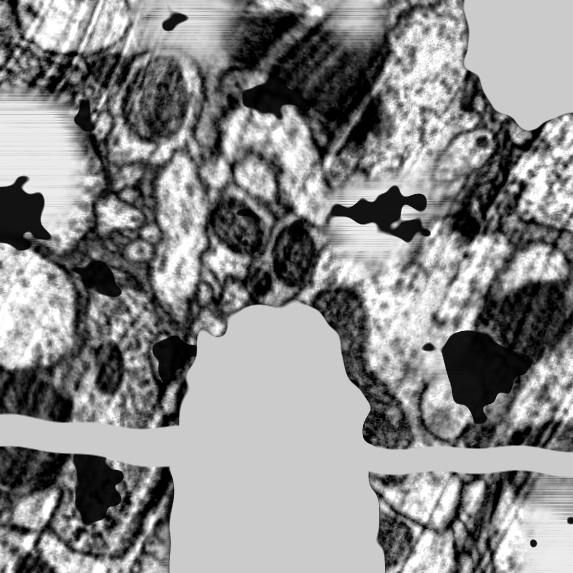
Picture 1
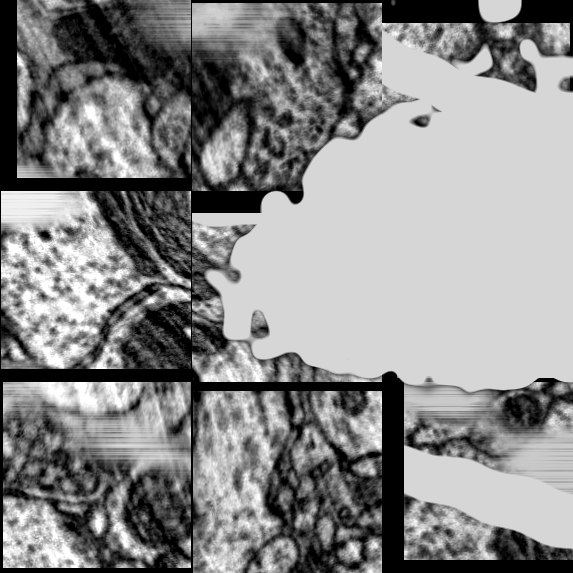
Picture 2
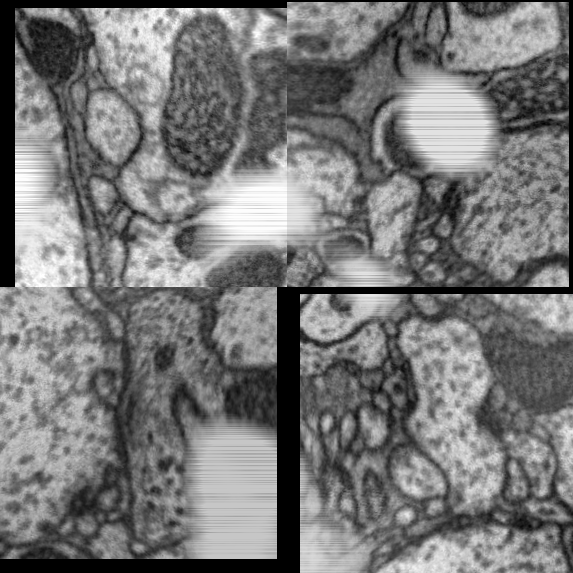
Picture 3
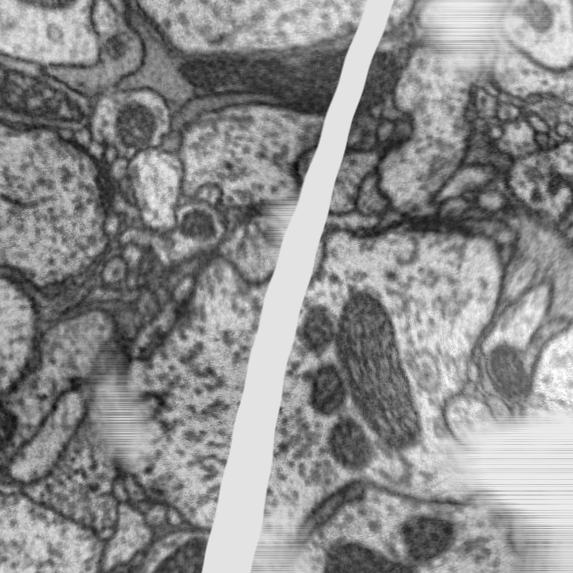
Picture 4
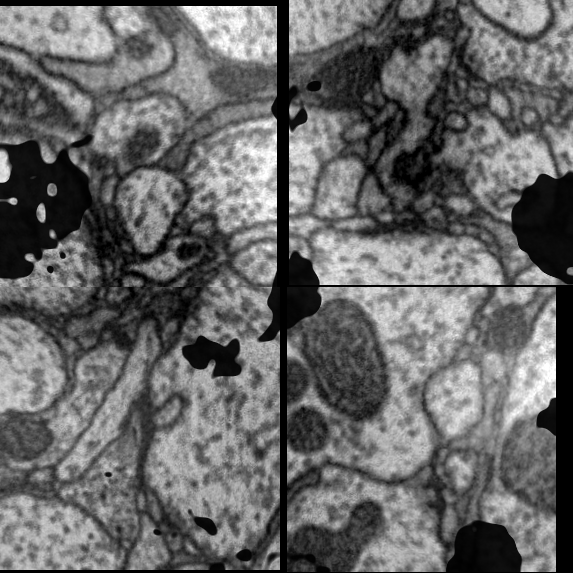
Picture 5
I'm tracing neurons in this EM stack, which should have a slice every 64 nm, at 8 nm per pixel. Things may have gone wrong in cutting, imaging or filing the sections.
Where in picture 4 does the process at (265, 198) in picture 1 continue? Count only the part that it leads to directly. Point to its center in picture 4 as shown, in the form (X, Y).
(210, 194)

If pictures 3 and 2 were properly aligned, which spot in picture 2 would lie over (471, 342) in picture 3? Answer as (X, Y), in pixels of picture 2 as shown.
(211, 422)

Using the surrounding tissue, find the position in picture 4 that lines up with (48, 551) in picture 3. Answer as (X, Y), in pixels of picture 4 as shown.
(192, 539)

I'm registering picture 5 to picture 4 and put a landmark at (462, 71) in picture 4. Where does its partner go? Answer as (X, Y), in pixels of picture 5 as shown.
(438, 54)

